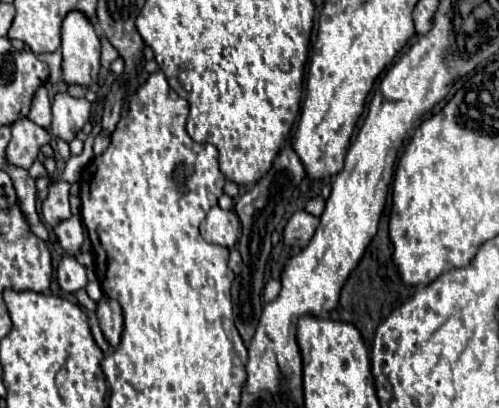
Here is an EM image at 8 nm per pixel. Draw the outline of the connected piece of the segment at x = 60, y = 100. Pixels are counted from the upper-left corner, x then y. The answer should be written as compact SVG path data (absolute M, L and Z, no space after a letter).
M58 91L52 101L52 133L64 141L72 141L90 117L90 103Z

